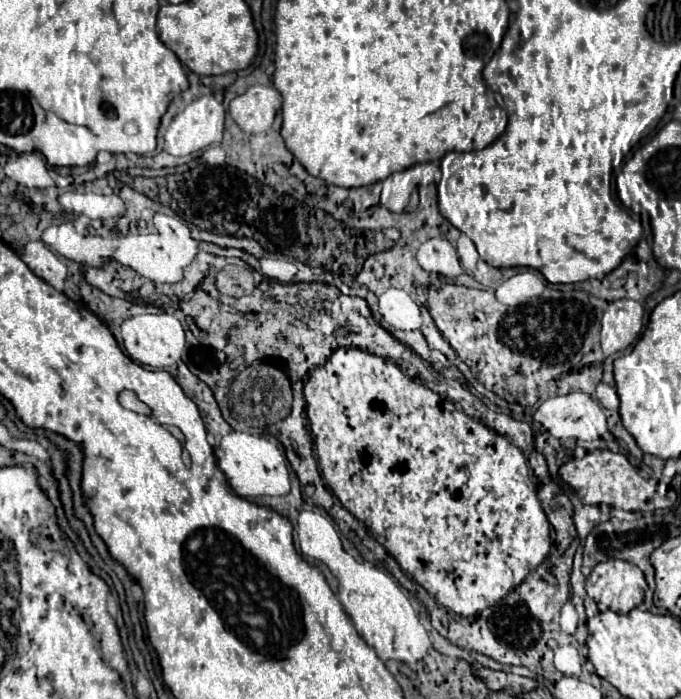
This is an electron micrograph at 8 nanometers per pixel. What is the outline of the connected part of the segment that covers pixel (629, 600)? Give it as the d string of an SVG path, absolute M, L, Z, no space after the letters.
M606 560L586 578L586 592L600 610L628 614L642 604L646 580L638 566L626 560Z

